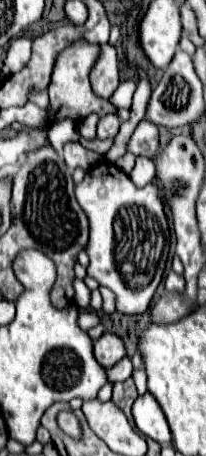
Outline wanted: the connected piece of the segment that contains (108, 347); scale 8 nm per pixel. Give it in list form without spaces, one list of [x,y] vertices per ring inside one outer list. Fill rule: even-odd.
[[[103,333],[95,343],[93,343],[93,355],[99,361],[101,367],[109,369],[113,367],[119,359],[125,357],[125,347],[123,341],[113,335],[113,333]]]

